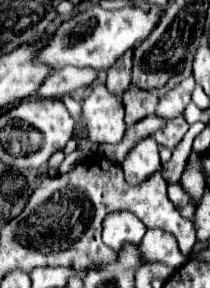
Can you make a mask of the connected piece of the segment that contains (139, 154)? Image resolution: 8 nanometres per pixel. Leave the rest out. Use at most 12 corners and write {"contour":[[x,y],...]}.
{"contour":[[137,144],[121,164],[129,186],[161,172],[159,144]]}

